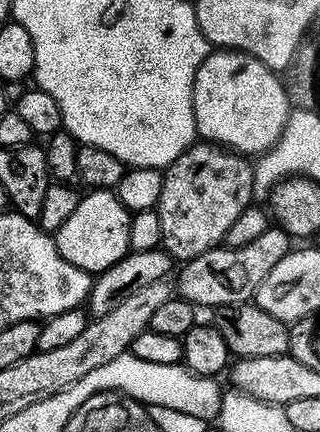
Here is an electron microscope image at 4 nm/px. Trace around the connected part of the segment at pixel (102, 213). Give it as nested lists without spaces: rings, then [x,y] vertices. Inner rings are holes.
[[[113,191],[86,192],[71,218],[54,234],[57,251],[77,268],[98,275],[129,253],[131,213]]]

